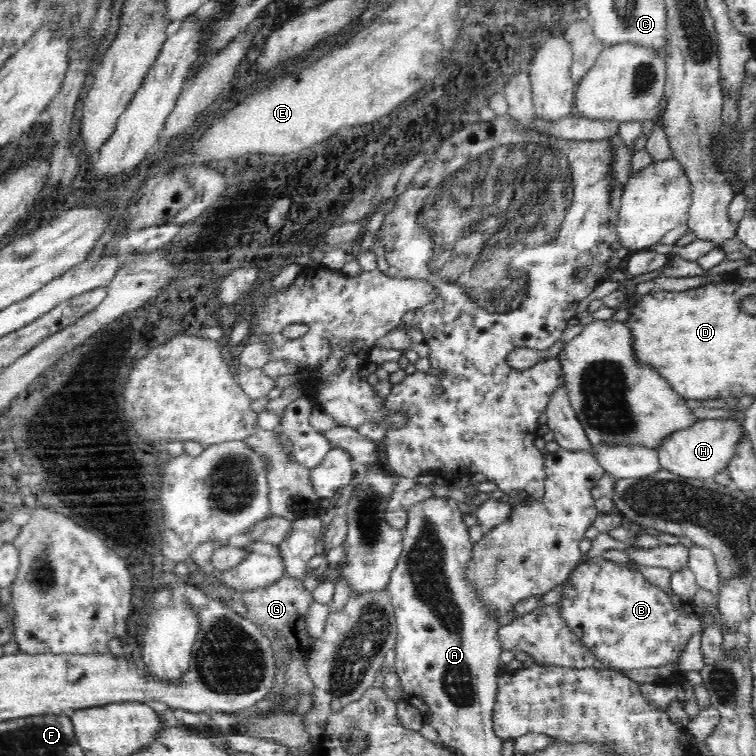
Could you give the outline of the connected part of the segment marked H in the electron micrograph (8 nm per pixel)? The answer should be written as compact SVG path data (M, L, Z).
M732 418L718 420L699 420L699 422L680 430L667 439L657 450L662 469L668 470L681 478L695 480L714 479L716 474L726 473L732 460L739 454L742 442L748 439L743 424Z

